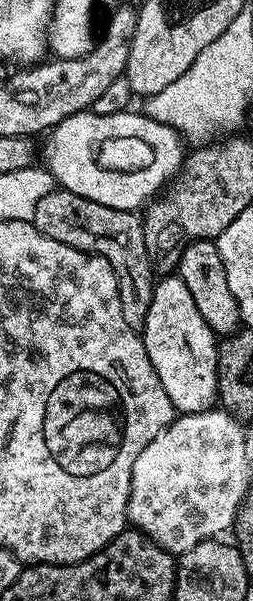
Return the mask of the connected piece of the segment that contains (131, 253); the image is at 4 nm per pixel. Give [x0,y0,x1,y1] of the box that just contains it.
[31,190,154,329]

